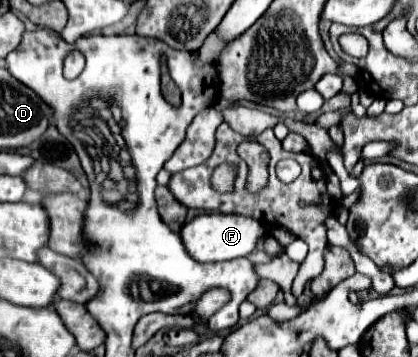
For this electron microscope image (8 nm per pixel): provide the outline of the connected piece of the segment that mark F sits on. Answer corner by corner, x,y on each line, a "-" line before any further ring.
202,213
202,215
196,215
190,223
186,223
180,231
186,251
190,253
190,257
194,257
200,263
246,257
256,249
264,233
266,229
262,227
260,221
246,215
236,215
236,213

